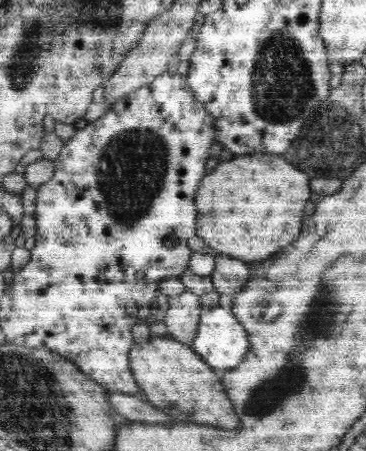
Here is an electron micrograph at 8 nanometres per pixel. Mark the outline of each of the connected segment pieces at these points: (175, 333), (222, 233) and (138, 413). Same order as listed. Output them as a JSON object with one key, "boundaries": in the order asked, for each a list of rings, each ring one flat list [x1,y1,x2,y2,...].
{"boundaries":[[[186,290,169,297,168,306,163,320,168,336,190,347,198,334,200,313,204,309,200,303,200,295]],[[270,154,237,155,228,161,219,162,212,172,205,175,198,185,194,197,196,213,198,213,196,236,200,237,205,246,214,248,220,254,234,256,238,260,254,262,264,260,288,246,298,238,300,222,304,218,304,206,310,198,310,176,288,164,280,156]],[[110,393,109,404,116,413,125,416,129,421,138,420,146,424,172,424,172,418,160,412,159,408,151,405,142,396,132,396,124,393]]]}

